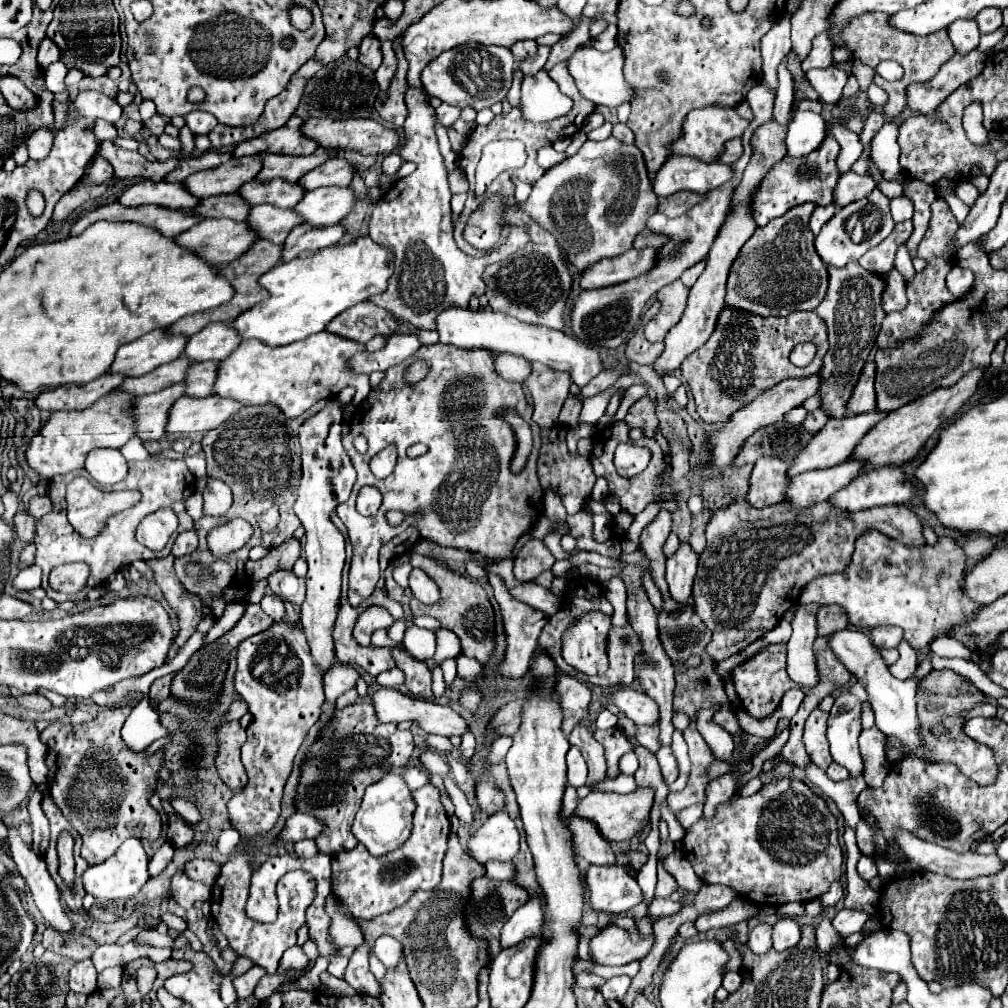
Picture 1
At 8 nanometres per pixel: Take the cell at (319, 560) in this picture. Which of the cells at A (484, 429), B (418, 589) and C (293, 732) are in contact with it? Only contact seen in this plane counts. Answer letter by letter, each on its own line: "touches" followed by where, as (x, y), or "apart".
A: touches (355, 478)
B: apart
C: touches (310, 652)

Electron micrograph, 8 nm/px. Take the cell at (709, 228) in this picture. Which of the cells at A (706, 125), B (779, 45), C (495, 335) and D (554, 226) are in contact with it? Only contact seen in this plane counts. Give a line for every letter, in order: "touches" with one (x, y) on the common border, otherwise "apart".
A: touches (744, 129)
B: touches (768, 85)
C: touches (584, 343)
D: touches (649, 217)

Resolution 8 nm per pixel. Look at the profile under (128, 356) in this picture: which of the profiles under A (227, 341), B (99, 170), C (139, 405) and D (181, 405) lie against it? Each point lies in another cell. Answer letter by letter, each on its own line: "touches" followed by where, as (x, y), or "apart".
A: touches (184, 346)
B: apart
C: apart
D: apart

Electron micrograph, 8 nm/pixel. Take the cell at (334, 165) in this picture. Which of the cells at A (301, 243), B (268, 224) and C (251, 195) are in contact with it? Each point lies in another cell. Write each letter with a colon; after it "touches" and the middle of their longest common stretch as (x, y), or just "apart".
A: apart
B: apart
C: touches (300, 186)

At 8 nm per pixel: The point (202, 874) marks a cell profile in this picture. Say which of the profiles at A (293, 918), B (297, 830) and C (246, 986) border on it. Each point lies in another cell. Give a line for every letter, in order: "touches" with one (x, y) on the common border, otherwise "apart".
A: touches (218, 875)
B: apart
C: apart

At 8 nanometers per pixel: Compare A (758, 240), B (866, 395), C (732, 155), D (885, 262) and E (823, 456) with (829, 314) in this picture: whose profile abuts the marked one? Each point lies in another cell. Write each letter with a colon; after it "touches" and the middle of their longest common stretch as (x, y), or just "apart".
A: touches (826, 289)
B: touches (854, 389)
C: apart
D: touches (867, 269)
E: touches (838, 417)

